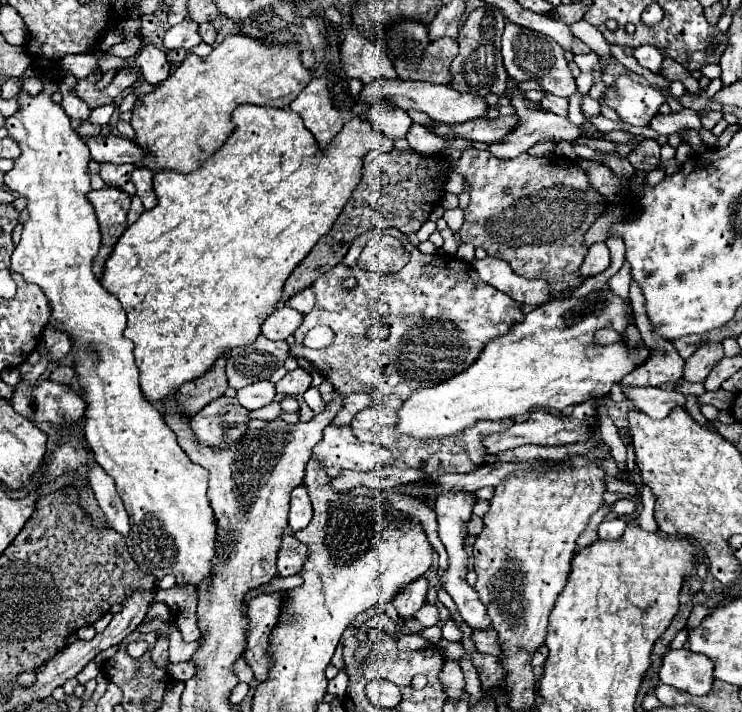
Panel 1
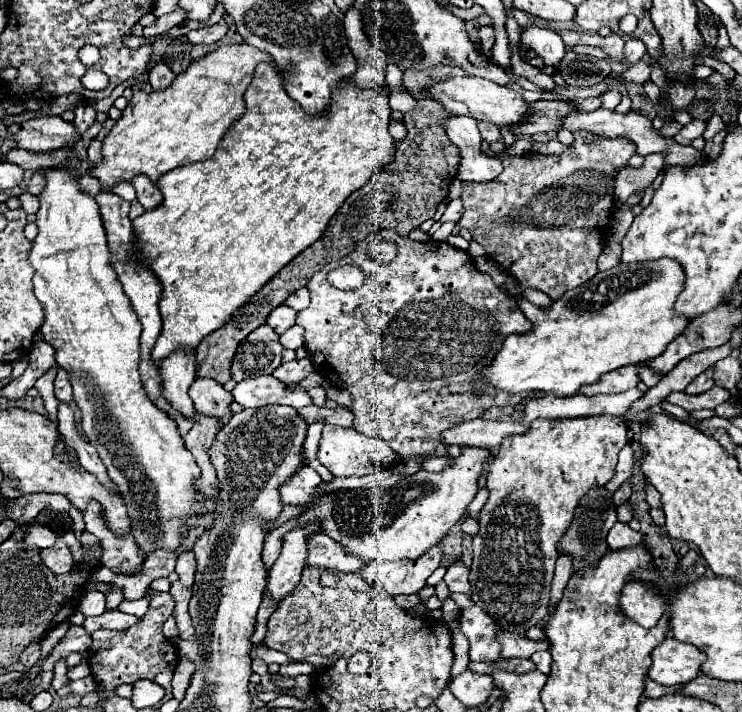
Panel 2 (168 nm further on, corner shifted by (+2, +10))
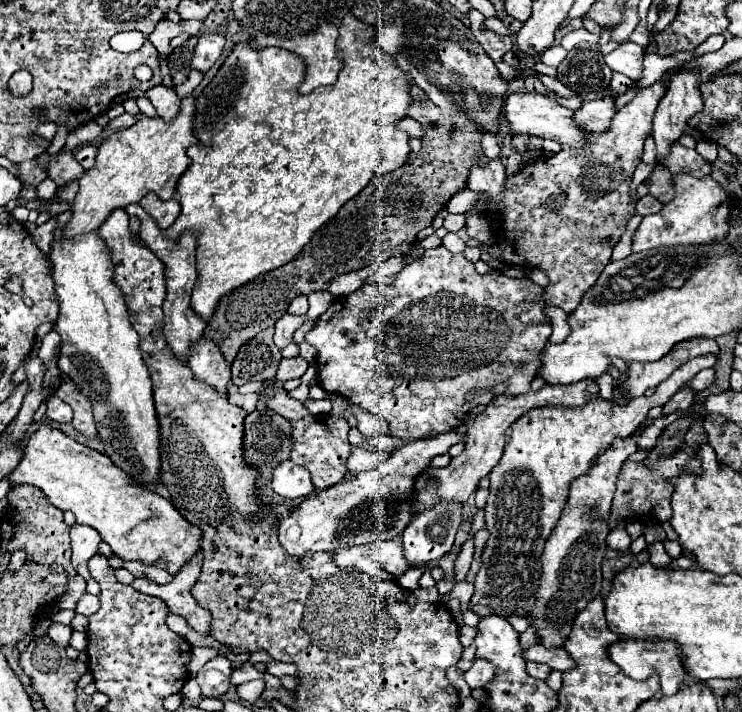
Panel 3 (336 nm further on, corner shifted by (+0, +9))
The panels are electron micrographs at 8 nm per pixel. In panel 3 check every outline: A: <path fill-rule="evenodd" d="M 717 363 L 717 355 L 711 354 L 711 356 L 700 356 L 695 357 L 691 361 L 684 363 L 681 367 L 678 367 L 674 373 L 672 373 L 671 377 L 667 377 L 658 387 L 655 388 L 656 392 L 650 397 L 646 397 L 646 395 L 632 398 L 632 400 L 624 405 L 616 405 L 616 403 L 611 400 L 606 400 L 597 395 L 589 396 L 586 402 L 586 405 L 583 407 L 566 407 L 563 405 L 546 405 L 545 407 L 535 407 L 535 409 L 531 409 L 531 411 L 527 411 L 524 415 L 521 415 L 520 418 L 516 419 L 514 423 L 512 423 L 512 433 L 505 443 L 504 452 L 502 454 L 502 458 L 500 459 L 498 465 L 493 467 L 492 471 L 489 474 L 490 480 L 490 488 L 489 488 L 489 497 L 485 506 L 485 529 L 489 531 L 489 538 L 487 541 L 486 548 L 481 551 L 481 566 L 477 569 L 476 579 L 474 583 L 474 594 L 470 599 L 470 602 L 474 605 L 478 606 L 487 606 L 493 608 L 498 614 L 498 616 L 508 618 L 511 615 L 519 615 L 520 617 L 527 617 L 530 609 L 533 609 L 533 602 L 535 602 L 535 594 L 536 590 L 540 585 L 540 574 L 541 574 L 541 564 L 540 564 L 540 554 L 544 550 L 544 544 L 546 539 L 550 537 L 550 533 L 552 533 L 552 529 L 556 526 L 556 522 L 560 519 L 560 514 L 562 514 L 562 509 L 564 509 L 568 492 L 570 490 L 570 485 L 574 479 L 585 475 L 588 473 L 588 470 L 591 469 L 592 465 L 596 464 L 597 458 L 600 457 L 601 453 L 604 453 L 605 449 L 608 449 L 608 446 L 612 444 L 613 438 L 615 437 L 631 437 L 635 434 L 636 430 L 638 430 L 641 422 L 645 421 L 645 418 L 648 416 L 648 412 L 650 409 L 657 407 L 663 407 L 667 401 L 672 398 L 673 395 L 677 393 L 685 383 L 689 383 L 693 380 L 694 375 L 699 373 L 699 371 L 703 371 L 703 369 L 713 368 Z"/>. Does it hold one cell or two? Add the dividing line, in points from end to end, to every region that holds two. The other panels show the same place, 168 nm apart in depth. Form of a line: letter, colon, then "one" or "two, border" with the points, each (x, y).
A: one

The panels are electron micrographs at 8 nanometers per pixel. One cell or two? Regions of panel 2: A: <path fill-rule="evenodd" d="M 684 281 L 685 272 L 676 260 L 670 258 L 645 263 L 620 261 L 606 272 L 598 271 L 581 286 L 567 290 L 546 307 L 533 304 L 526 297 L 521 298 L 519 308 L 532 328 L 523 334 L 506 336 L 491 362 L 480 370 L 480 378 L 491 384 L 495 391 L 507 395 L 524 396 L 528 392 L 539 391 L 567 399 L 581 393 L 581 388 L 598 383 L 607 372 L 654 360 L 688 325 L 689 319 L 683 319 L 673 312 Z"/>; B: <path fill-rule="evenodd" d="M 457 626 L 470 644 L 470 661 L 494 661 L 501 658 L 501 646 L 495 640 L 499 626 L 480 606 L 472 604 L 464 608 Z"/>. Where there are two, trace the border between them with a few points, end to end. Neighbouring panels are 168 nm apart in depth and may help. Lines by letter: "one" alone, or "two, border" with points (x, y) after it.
A: one
B: one

